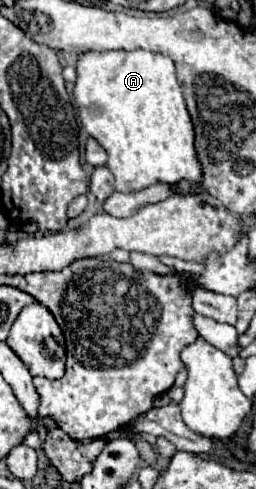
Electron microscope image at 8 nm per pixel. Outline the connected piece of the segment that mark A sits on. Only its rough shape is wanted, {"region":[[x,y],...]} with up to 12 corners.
{"region":[[86,52],[74,100],[118,192],[202,182],[176,66]]}

